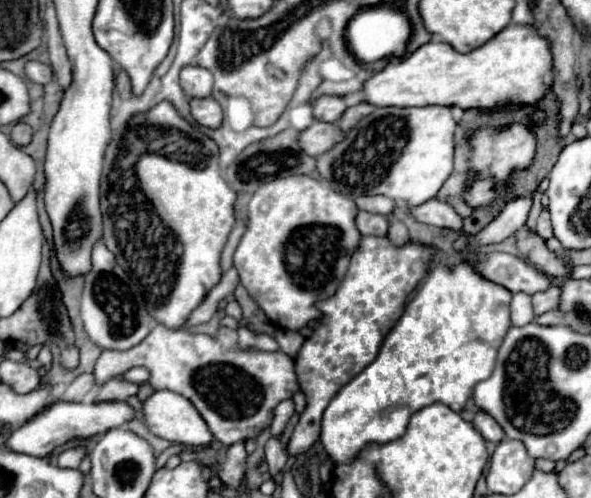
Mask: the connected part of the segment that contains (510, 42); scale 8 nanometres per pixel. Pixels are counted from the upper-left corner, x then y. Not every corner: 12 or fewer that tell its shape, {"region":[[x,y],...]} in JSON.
{"region":[[508,25],[424,43],[362,85],[374,107],[492,109],[550,89],[548,41]]}

